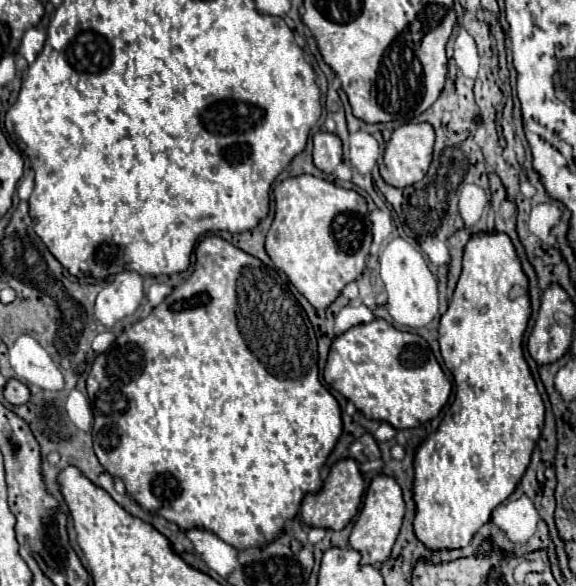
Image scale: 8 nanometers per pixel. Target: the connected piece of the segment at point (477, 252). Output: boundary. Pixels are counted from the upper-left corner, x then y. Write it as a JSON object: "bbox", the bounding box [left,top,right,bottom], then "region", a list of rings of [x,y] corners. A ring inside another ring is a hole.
{"bbox":[413,231,545,549],"region":[[[493,231],[493,233],[475,233],[471,235],[471,239],[467,241],[465,245],[465,251],[463,251],[463,271],[461,271],[461,277],[457,281],[457,287],[455,287],[455,293],[453,293],[453,299],[449,303],[449,309],[447,313],[441,317],[441,323],[439,323],[439,345],[441,345],[441,355],[443,355],[443,361],[447,365],[447,369],[453,373],[453,379],[455,379],[455,399],[449,407],[449,411],[445,413],[441,425],[437,427],[437,431],[419,447],[417,455],[415,455],[415,483],[413,483],[413,491],[415,491],[415,503],[417,503],[417,515],[415,515],[415,521],[413,521],[413,527],[415,527],[415,535],[417,539],[431,547],[431,549],[459,549],[459,547],[465,547],[471,543],[473,535],[479,531],[481,525],[485,525],[489,519],[491,519],[491,511],[503,503],[517,487],[517,483],[521,481],[527,465],[529,465],[529,459],[531,459],[531,451],[541,435],[541,429],[543,429],[543,415],[545,415],[545,407],[543,407],[543,401],[541,401],[541,395],[535,387],[535,381],[533,381],[533,375],[529,371],[529,365],[523,357],[523,335],[525,335],[525,329],[527,329],[527,321],[529,321],[529,315],[531,315],[531,299],[529,299],[529,281],[527,281],[527,275],[523,273],[521,269],[521,261],[515,253],[515,247],[509,239],[507,233],[499,233],[499,231]]]}

